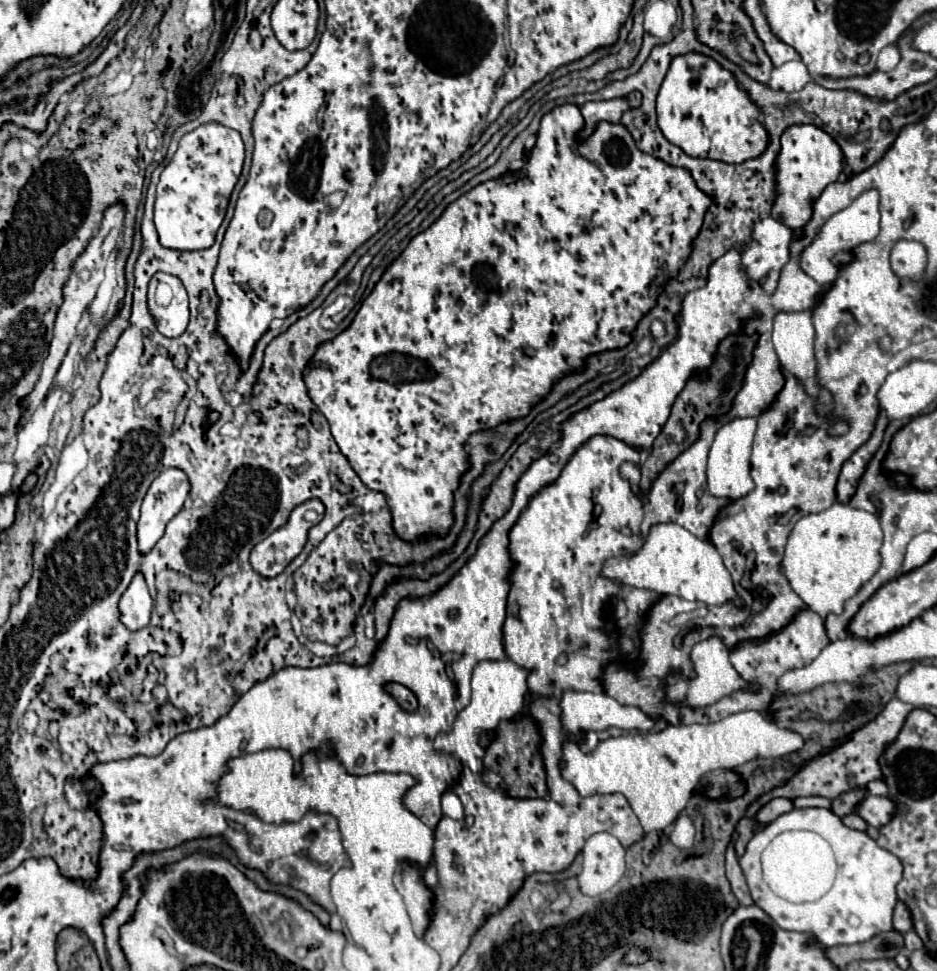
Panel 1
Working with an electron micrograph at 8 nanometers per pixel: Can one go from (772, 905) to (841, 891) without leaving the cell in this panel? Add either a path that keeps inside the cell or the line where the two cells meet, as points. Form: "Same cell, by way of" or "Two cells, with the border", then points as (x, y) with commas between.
Same cell, by way of (823, 907)

